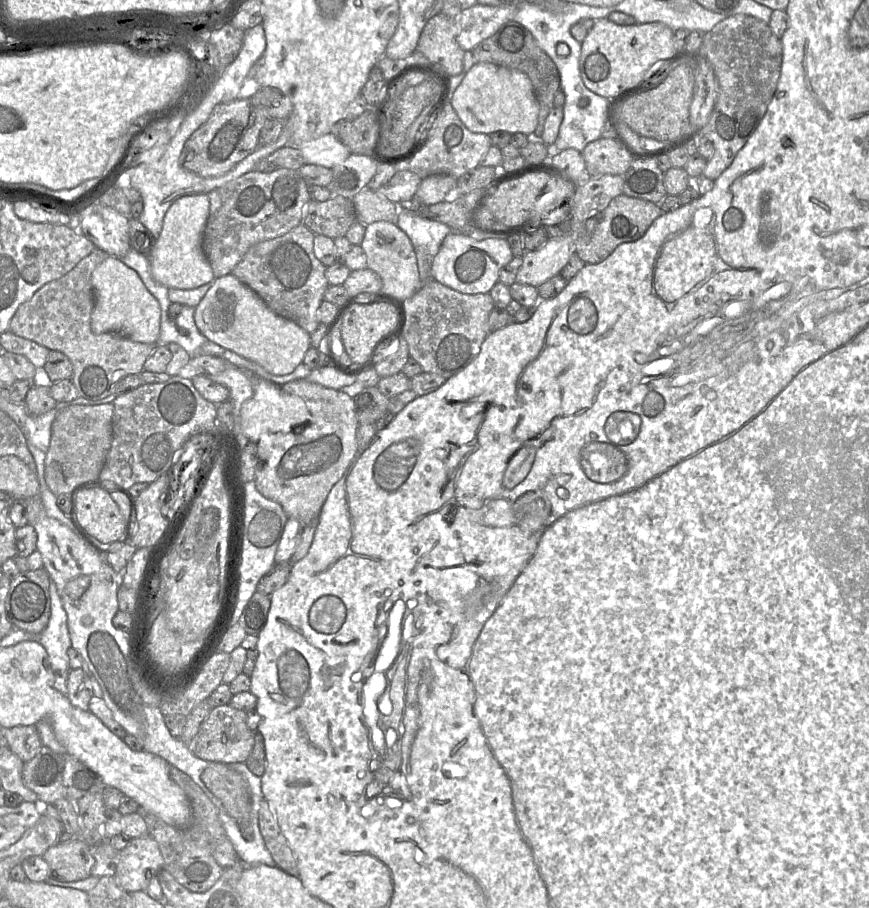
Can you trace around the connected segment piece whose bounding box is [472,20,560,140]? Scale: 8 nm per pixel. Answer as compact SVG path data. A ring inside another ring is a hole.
M515 20L507 21L494 34L475 46L472 49L472 54L475 63L488 62L497 66L516 69L529 77L539 104L538 124L533 139L540 140L546 119L554 108L555 94L560 90L560 75L555 63L538 45L532 33Z

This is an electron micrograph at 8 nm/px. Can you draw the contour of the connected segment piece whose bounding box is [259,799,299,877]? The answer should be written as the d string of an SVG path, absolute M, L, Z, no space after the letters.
M266 799L261 801L259 807L259 827L265 846L276 866L290 875L299 877L298 865L292 849Z

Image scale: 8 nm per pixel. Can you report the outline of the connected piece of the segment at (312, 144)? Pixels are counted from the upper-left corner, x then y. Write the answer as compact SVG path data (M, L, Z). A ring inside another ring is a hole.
M332 133L305 141L298 146L305 164L334 168L342 164L351 154L348 148Z

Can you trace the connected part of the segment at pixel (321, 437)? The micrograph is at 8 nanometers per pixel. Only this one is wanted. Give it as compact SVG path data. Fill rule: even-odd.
M305 379L290 381L282 386L282 390L284 391L284 393L287 393L289 395L300 397L305 404L306 414L310 415L311 417L308 421L307 418L304 418L304 424L300 424L297 428L293 427L293 429L288 433L277 432L273 434L262 434L260 436L259 441L256 443L259 463L257 465L257 471L255 472L254 483L257 491L263 497L280 504L288 518L295 518L299 521L301 526L304 526L318 517L321 507L325 499L327 498L330 490L332 489L334 484L336 484L342 478L353 459L358 455L357 428L359 423L355 414L353 398L341 390L327 388L320 384L307 381Z

